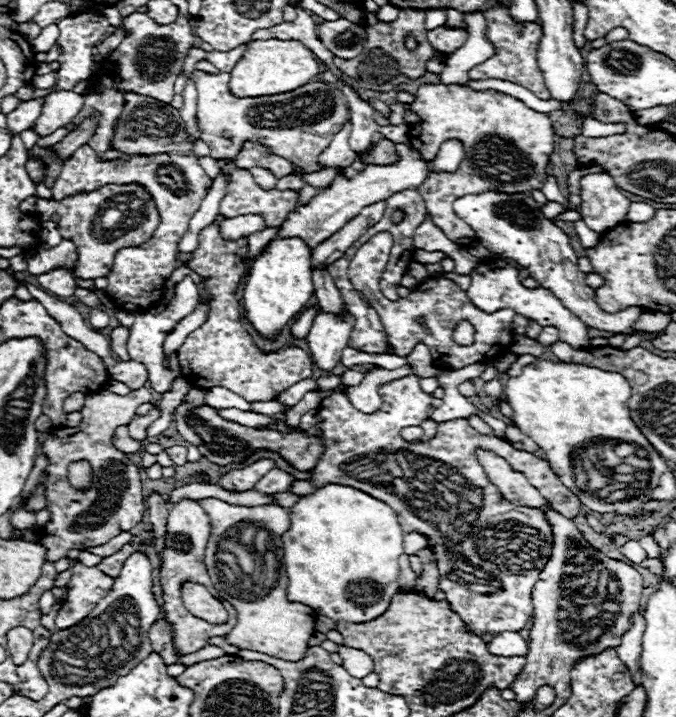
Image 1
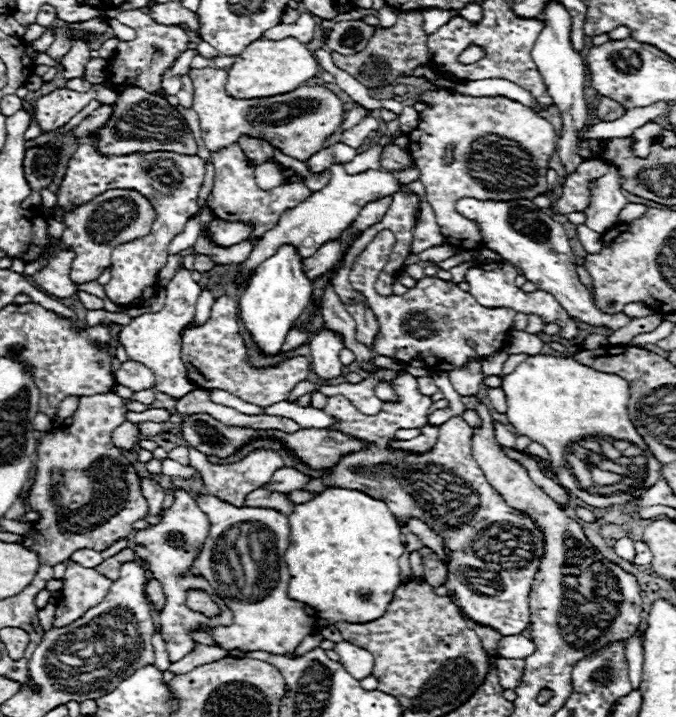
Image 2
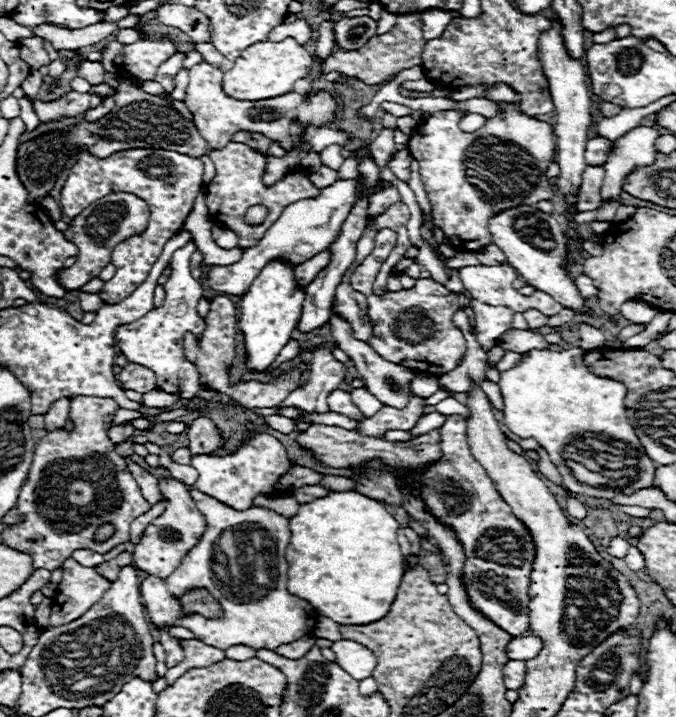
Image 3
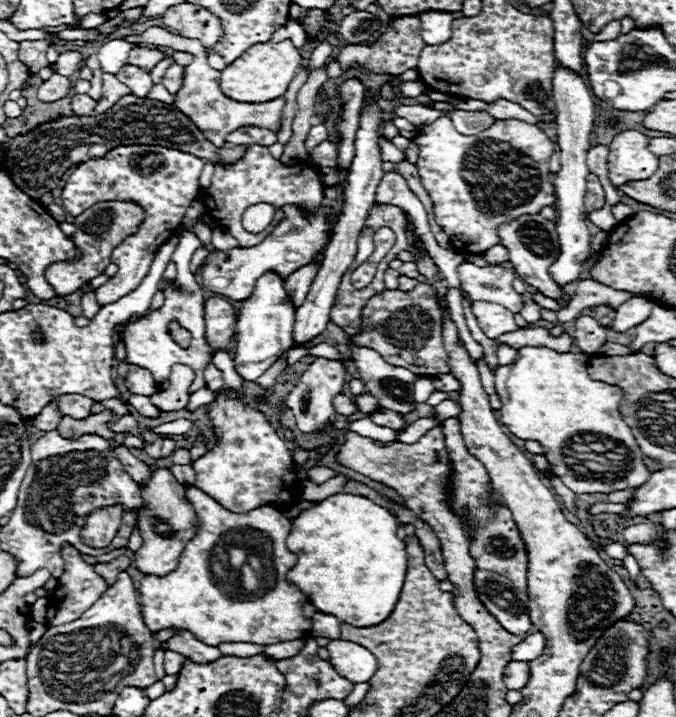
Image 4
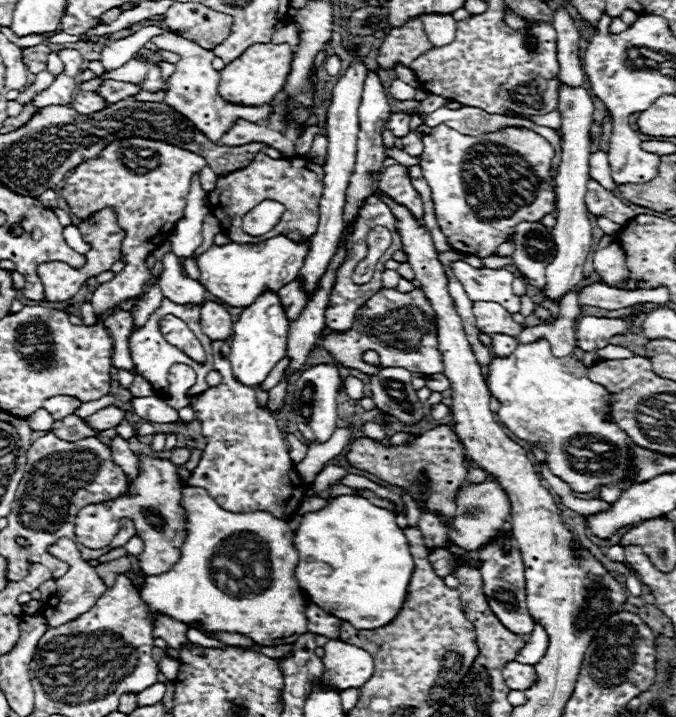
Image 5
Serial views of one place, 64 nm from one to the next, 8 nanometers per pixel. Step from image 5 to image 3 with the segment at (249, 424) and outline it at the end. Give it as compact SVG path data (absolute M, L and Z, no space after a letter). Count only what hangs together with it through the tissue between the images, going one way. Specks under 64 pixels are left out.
M254 432L250 438L242 438L242 444L226 456L192 456L192 464L198 470L196 490L212 494L212 498L232 506L234 510L248 510L258 494L286 494L280 486L280 476L292 468L286 448L266 432Z

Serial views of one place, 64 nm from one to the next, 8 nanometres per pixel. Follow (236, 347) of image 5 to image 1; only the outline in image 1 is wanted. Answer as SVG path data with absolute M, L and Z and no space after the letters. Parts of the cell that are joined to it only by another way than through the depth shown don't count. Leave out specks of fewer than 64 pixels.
M284 238L274 240L268 252L252 262L250 278L242 296L242 306L246 320L260 336L276 338L284 330L284 326L308 304L310 296L314 294L310 278L310 256L312 250L308 250L308 246L300 238Z

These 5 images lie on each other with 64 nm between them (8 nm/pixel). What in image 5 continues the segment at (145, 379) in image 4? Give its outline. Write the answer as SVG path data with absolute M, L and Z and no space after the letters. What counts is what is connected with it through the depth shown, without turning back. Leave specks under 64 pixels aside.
M134 376L134 382L130 386L130 392L132 392L132 396L138 396L138 398L154 396L154 390L152 390L150 382L144 380L144 378L140 378L140 376Z

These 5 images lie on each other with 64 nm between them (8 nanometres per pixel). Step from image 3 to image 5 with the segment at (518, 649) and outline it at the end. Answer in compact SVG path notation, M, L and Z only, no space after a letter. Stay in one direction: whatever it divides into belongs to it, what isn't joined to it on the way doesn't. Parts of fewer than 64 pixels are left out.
M538 624L536 630L532 630L532 634L530 634L528 642L524 644L524 648L520 650L520 654L516 656L516 662L534 666L534 664L538 664L538 662L544 658L546 650L548 650L548 634L546 634L546 630Z

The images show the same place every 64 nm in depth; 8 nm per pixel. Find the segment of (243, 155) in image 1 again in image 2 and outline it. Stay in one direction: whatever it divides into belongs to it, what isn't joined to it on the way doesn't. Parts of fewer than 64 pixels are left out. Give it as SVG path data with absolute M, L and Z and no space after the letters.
M242 136L238 138L238 144L242 146L242 150L248 154L248 158L252 158L254 162L262 164L266 158L270 158L274 154L272 146L262 140L262 138L250 138L250 136Z

